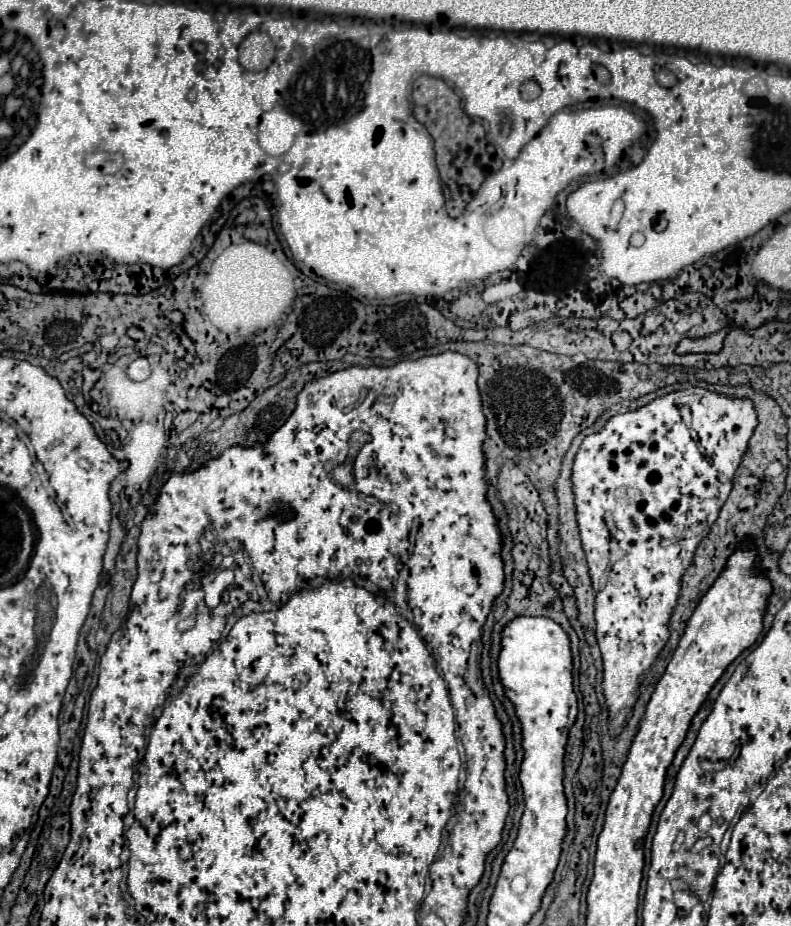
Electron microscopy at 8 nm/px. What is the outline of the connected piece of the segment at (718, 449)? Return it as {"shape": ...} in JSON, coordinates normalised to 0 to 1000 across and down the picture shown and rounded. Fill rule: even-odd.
{"shape":[[[880,417],[829,430],[809,443],[774,449],[759,469],[738,473],[728,490],[723,523],[736,592],[753,637],[753,689],[764,713],[764,749],[786,752],[786,765],[804,758],[812,732],[845,693],[845,670],[860,639],[860,622],[920,538],[928,510],[953,462],[951,432],[920,430]],[[766,553],[776,557],[784,596],[771,596],[774,579],[764,559]]]}

